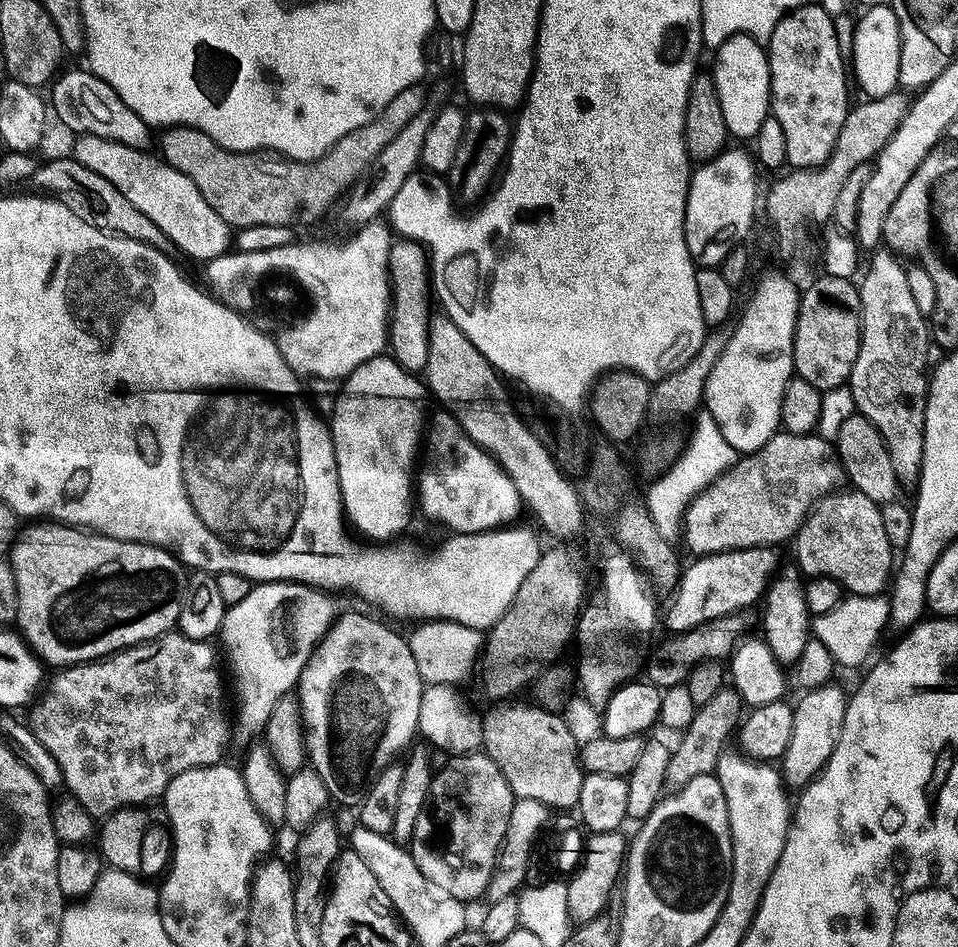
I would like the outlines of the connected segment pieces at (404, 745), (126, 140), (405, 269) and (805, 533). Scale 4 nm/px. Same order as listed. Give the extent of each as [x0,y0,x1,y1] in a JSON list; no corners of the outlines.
[[298,612,426,810],[50,70,153,152],[390,239,430,374],[794,490,894,596]]

